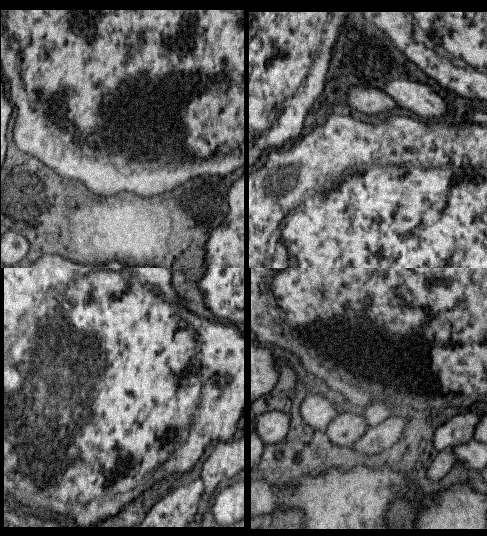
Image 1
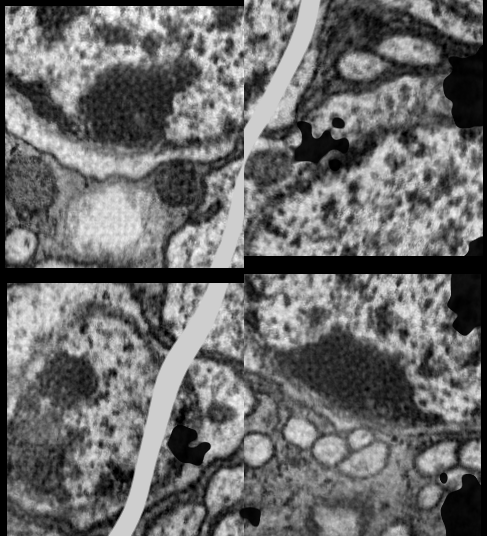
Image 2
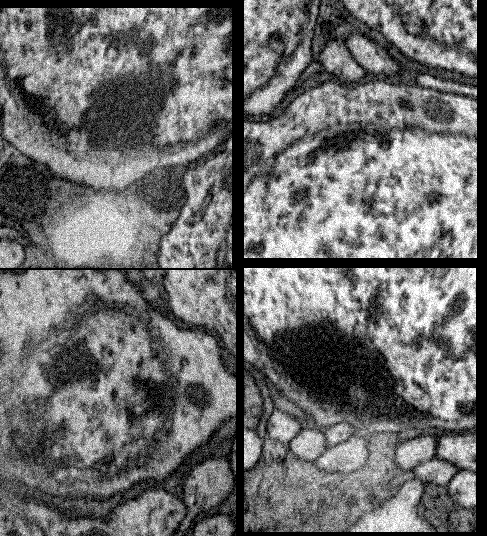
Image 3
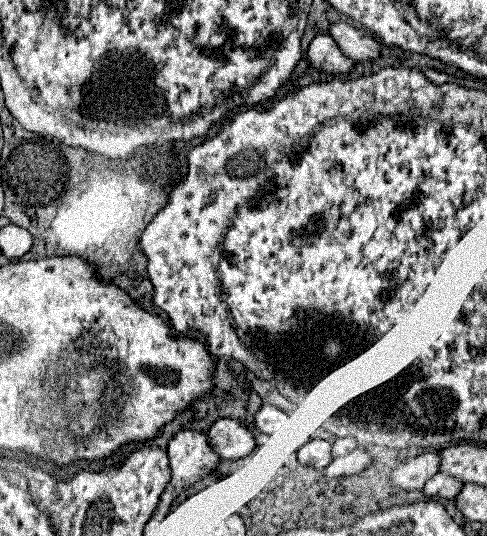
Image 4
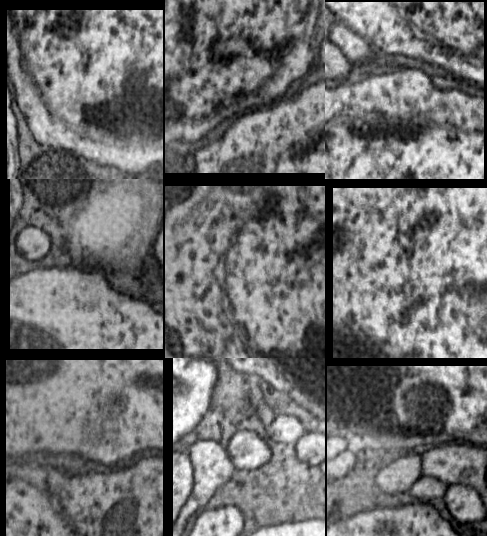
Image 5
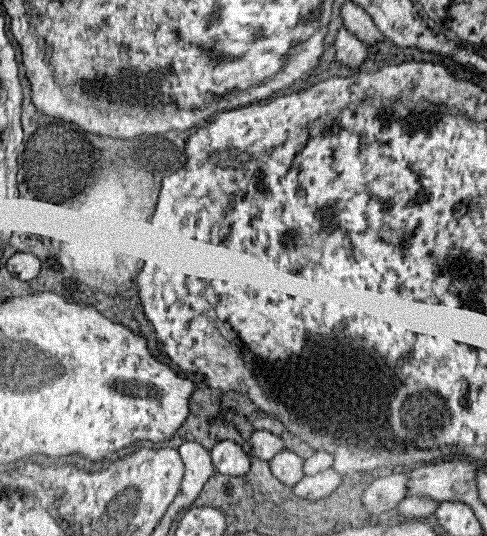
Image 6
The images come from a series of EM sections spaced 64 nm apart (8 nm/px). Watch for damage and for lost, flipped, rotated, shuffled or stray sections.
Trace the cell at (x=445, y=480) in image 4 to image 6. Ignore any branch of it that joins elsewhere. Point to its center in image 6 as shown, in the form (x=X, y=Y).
(x=413, y=507)

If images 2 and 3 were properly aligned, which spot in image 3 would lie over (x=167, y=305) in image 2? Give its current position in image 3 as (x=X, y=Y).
(x=176, y=284)

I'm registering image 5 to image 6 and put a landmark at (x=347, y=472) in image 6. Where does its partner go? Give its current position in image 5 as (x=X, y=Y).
(x=356, y=455)

